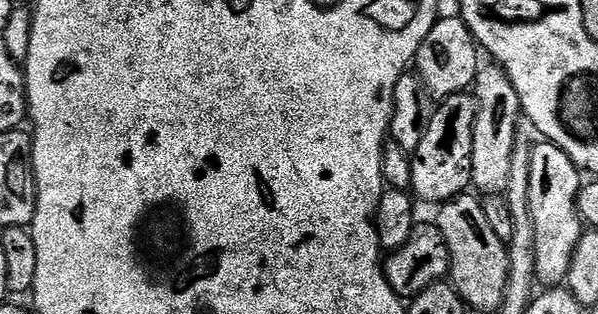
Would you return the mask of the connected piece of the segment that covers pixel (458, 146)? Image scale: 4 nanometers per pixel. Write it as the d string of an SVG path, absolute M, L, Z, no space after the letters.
M472 93L449 95L444 103L433 110L424 130L422 145L411 156L412 183L410 191L421 204L443 205L456 195L469 190L472 181L472 150L474 149L474 129L472 122L476 116L476 97Z

